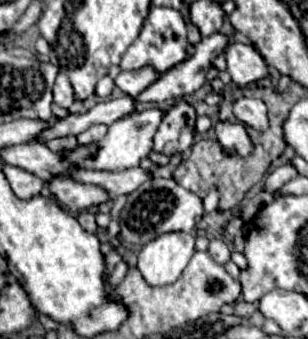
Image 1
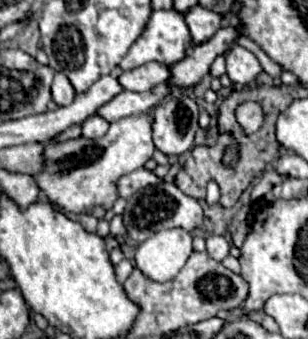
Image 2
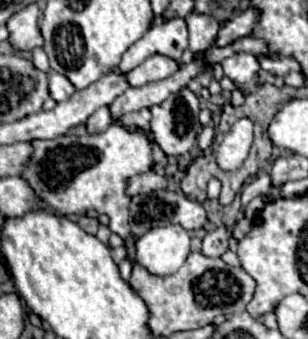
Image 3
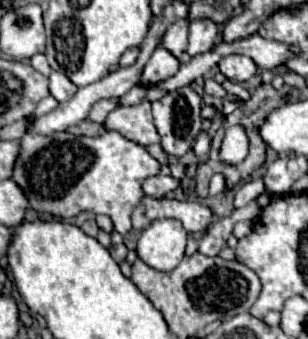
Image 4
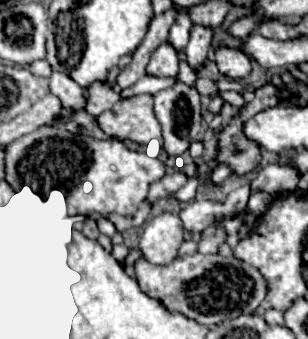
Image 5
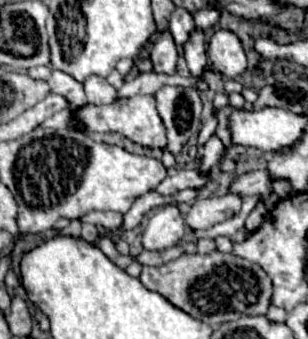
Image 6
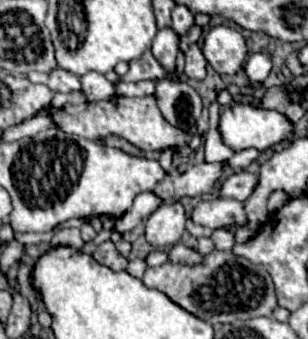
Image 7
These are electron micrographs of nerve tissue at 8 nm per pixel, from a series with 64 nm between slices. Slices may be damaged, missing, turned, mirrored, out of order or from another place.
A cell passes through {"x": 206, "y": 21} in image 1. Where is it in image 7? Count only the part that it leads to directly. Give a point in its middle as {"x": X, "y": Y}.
{"x": 196, "y": 64}

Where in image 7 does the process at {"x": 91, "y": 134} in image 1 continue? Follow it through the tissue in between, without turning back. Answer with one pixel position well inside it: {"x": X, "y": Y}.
{"x": 96, "y": 88}

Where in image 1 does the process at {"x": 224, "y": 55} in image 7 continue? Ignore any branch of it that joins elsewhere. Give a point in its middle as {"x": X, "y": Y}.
{"x": 246, "y": 66}

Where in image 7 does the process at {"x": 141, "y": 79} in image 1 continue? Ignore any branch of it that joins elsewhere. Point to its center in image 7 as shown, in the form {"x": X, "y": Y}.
{"x": 166, "y": 47}

